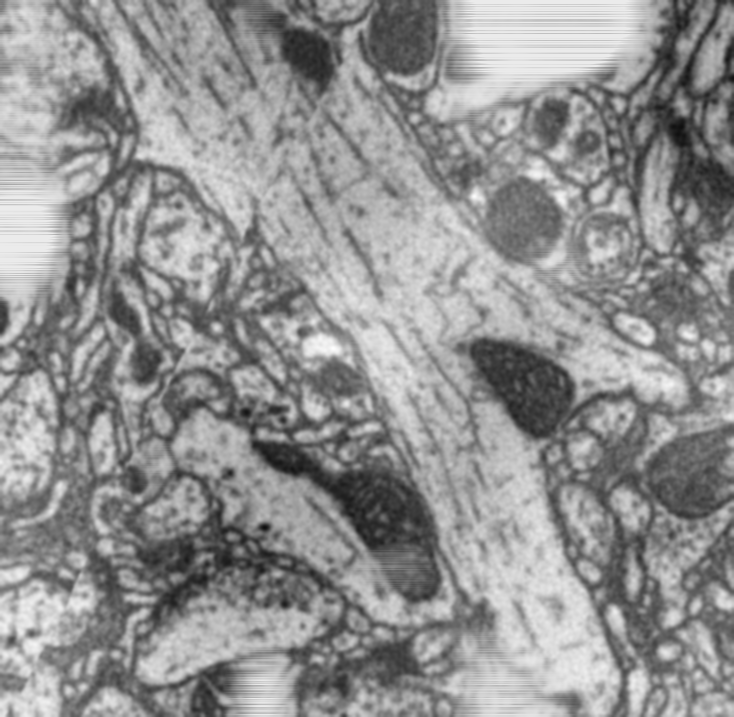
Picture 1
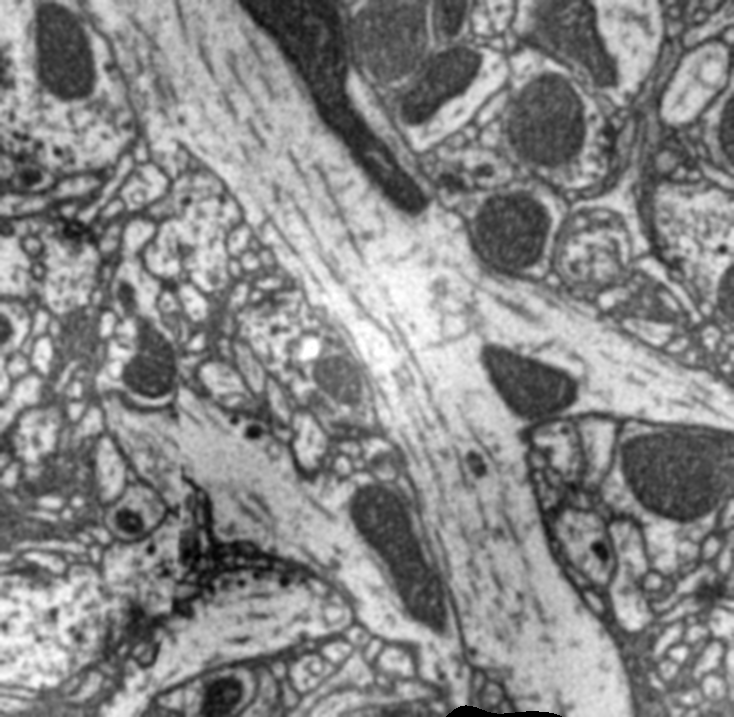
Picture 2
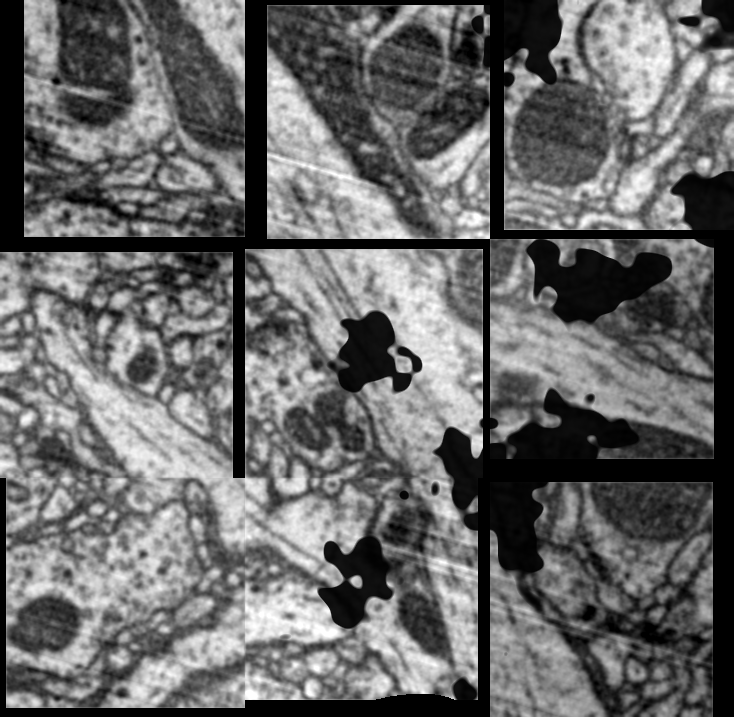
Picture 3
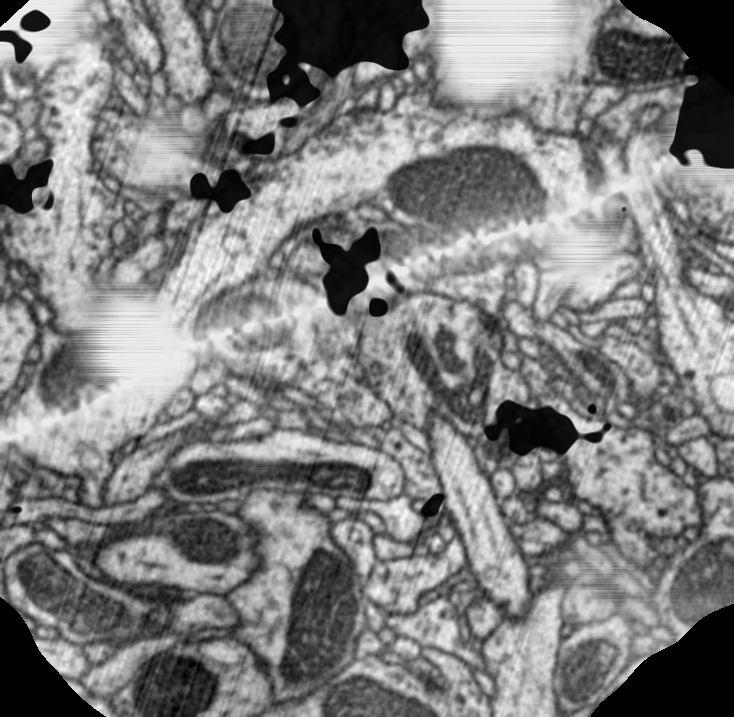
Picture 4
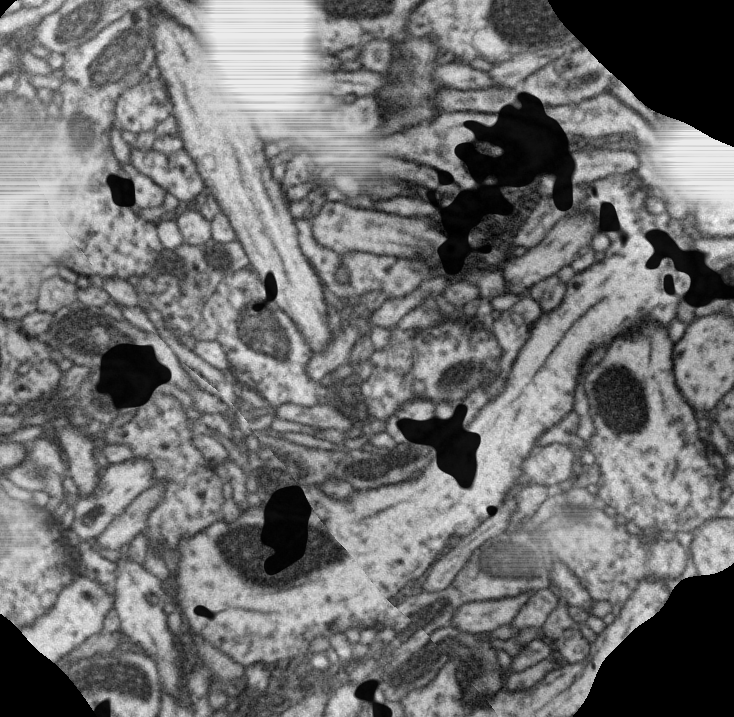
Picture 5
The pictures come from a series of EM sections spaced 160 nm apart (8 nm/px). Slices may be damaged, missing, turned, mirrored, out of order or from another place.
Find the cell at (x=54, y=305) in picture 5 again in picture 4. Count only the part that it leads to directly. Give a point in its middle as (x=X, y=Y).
(x=700, y=452)

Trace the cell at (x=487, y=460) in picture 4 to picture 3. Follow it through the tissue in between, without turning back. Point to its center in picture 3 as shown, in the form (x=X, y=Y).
(x=209, y=352)

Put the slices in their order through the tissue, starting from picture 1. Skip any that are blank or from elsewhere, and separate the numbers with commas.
1, 2, 3, 4, 5

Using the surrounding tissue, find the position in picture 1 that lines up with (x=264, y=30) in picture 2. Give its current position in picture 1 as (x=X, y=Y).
(x=253, y=66)

